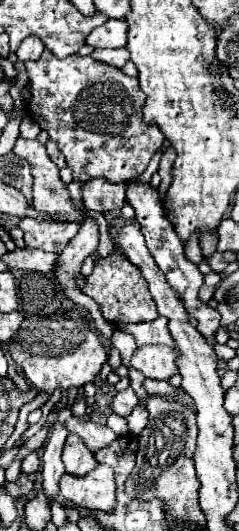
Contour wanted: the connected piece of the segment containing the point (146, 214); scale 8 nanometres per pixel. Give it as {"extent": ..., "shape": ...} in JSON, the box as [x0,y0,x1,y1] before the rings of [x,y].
{"extent":[125,178,221,346],"shape":[[[137,178],[135,180],[129,180],[127,184],[127,196],[125,196],[125,202],[135,210],[135,220],[141,224],[141,234],[145,236],[145,244],[151,252],[151,256],[155,258],[157,266],[161,268],[161,272],[167,276],[167,282],[179,292],[187,312],[199,322],[197,324],[197,330],[203,334],[203,338],[213,346],[215,344],[215,332],[219,328],[219,320],[221,320],[221,314],[205,304],[199,302],[197,298],[197,290],[203,282],[203,274],[197,270],[195,264],[191,264],[185,256],[183,256],[183,242],[179,240],[179,236],[175,236],[175,230],[171,228],[171,222],[165,218],[163,210],[161,210],[161,204],[159,204],[159,196],[157,196],[157,190],[149,186],[149,182],[139,182]]]}

